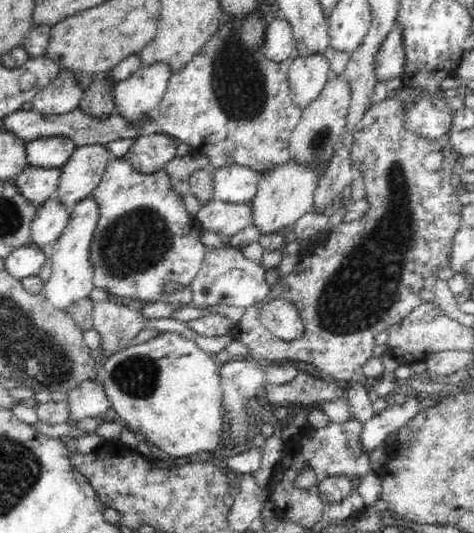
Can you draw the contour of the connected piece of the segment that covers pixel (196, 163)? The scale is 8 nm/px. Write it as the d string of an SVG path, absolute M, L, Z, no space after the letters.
M189 154L185 156L176 156L170 160L164 170L169 175L173 189L181 197L190 194L191 175L195 170L205 169L208 166L208 158L200 154Z

